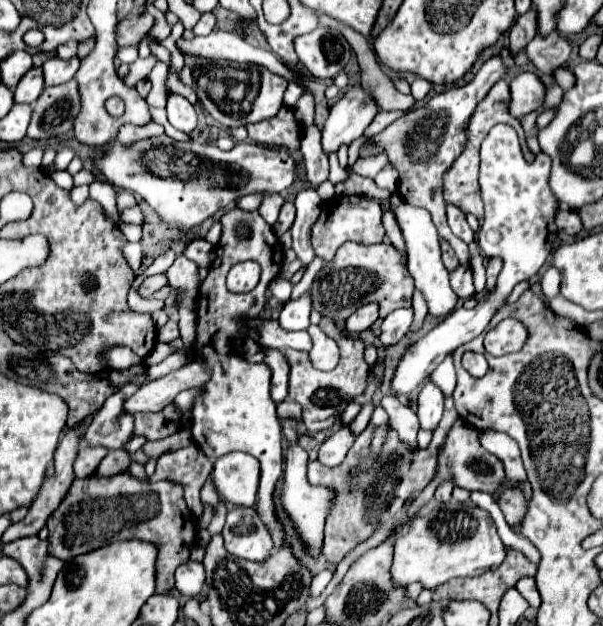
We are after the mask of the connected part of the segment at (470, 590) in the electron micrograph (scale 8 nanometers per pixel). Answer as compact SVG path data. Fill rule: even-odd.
M508 550L506 560L496 570L488 570L474 578L456 578L450 580L438 588L434 588L432 600L436 600L436 594L452 596L456 600L480 600L490 610L498 610L500 598L506 590L514 588L516 582L524 576L534 576L536 564L524 558L522 552Z

